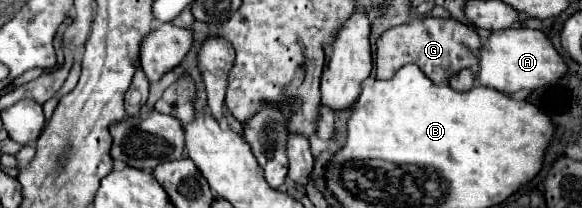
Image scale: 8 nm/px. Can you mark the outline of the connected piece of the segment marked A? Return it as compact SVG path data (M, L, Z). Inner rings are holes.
M505 28L495 30L481 44L479 54L479 72L475 74L477 84L499 90L499 92L515 92L515 90L535 90L539 86L551 84L565 74L563 58L551 46L547 36L541 30L529 28Z

